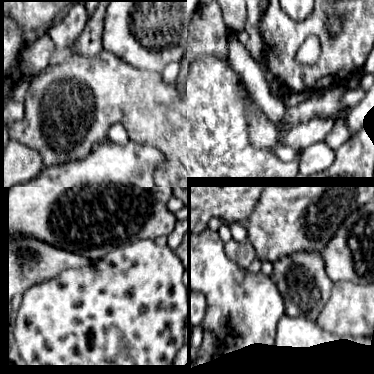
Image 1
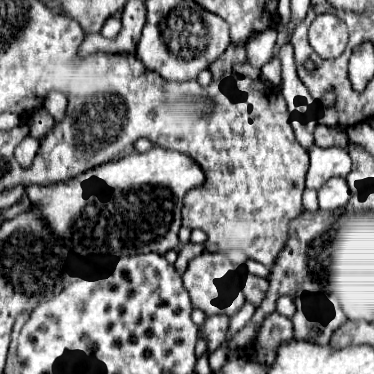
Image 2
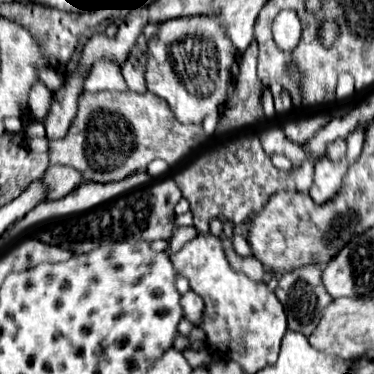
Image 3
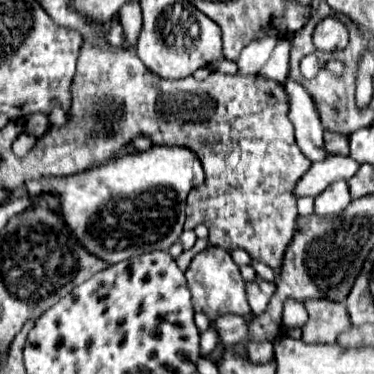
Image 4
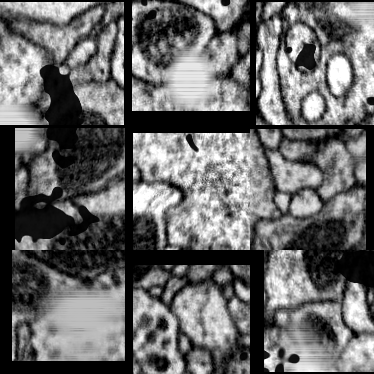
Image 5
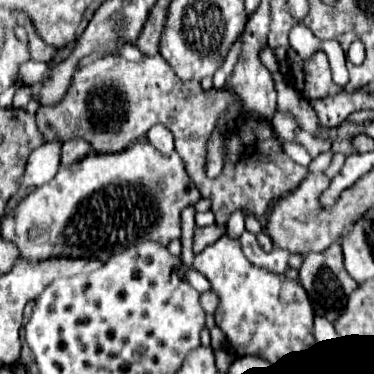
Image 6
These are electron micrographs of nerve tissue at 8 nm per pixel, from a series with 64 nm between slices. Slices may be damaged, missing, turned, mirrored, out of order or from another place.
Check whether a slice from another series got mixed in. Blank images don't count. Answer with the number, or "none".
none

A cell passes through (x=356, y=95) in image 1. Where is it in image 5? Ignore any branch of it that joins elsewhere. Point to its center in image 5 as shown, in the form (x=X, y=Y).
(x=359, y=147)

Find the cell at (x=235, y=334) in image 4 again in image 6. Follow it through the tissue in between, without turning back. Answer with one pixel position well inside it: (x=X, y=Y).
(x=210, y=304)

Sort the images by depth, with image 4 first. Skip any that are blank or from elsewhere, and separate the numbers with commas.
4, 2, 5, 1, 3, 6

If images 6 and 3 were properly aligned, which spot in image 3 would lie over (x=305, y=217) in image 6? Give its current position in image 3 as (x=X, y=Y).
(x=284, y=227)

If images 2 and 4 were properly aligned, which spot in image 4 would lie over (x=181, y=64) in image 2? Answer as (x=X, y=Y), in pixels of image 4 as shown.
(x=177, y=64)

